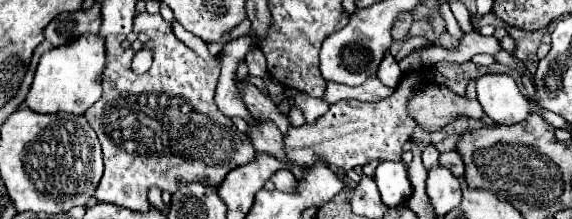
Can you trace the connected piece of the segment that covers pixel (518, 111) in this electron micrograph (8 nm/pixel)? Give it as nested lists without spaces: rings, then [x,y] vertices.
[[[483,75],[475,83],[477,101],[483,105],[485,115],[489,115],[495,123],[513,125],[525,121],[531,113],[537,113],[545,117],[549,125],[553,125],[555,113],[541,111],[537,103],[523,97],[511,75]]]

